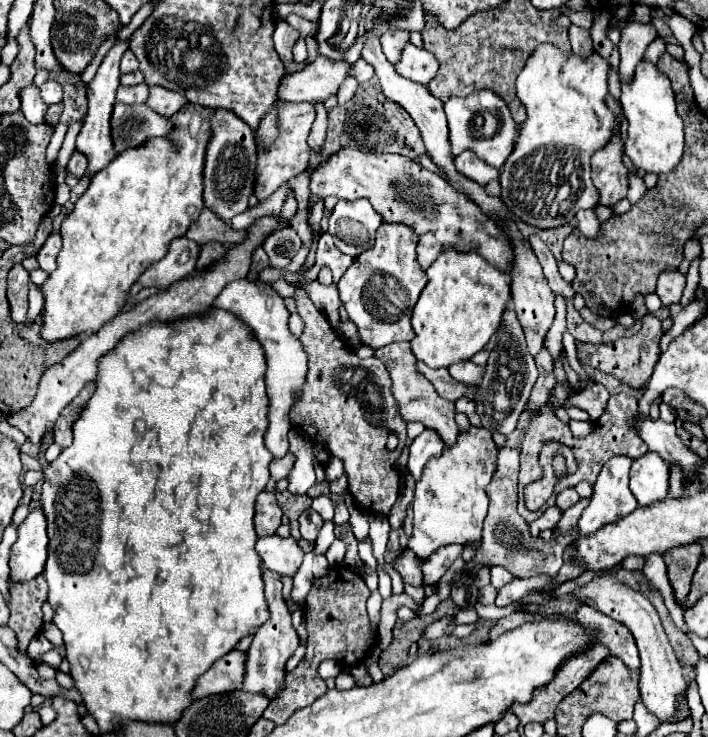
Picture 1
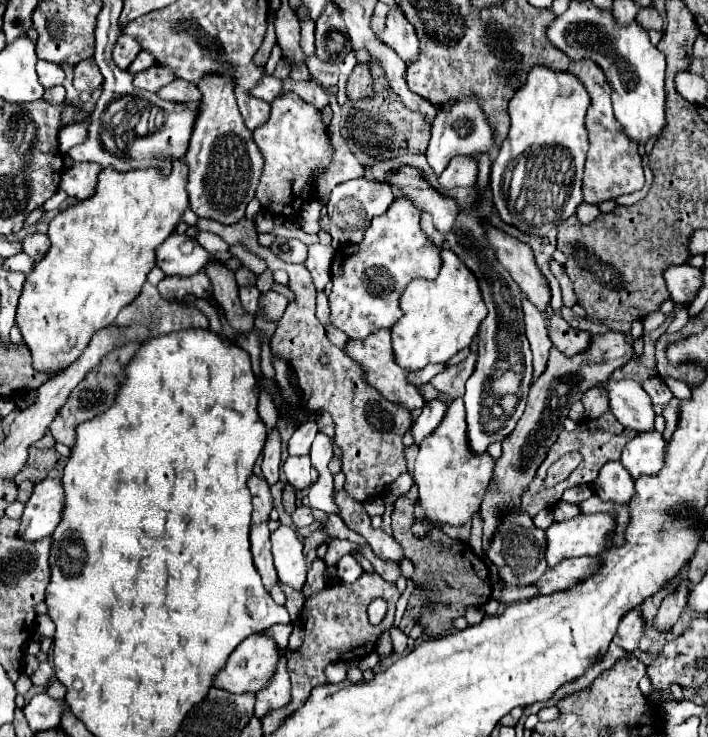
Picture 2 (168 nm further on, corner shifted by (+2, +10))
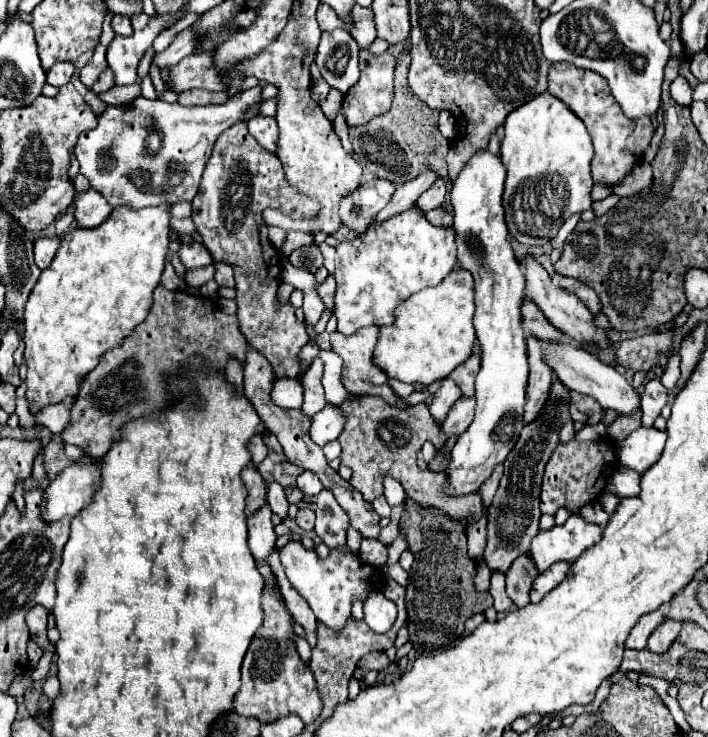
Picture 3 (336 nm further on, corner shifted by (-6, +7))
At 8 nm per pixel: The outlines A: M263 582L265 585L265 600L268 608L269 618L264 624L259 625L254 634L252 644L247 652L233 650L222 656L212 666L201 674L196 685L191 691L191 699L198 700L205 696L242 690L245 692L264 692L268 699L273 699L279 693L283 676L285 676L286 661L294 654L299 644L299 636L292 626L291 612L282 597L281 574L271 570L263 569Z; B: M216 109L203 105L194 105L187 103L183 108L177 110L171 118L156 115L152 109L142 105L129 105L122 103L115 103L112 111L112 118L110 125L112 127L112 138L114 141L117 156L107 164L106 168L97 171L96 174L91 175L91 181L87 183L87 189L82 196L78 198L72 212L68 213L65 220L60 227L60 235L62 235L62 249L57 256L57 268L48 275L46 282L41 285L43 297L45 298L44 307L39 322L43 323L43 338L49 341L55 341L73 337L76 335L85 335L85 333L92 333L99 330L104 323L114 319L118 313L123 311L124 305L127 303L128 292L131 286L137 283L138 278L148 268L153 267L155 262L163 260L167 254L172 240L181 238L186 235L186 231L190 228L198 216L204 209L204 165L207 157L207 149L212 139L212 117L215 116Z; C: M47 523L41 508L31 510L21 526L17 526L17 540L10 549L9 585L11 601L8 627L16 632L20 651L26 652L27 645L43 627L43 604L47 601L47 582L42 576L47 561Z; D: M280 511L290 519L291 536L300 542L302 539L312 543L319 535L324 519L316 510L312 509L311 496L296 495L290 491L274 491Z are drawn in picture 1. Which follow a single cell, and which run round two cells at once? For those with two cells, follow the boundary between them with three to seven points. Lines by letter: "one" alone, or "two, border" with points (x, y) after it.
A: two, border (245, 653), (244, 672), (240, 681), (241, 688)
B: two, border (170, 118), (172, 126), (165, 135), (148, 136), (135, 146), (125, 148), (117, 153)
C: two, border (41, 573), (32, 579), (22, 582), (9, 581)
D: two, border (310, 507), (297, 518), (300, 533)

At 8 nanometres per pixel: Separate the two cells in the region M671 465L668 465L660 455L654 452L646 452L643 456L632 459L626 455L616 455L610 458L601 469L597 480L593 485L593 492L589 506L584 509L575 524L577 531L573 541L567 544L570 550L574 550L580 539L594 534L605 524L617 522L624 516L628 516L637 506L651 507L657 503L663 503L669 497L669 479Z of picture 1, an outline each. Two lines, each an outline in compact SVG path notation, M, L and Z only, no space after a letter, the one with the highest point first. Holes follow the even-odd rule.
M646 452L634 459L630 470L629 488L641 507L663 503L669 497L671 465L660 455Z
M616 455L604 464L593 485L594 493L592 493L590 504L584 509L584 512L582 512L575 524L577 531L574 533L573 541L567 544L570 550L574 550L575 545L579 543L580 539L594 534L600 528L604 527L605 524L621 520L621 518L628 516L630 512L633 512L639 506L629 488L632 463L634 463L634 459L630 458L630 456Z

